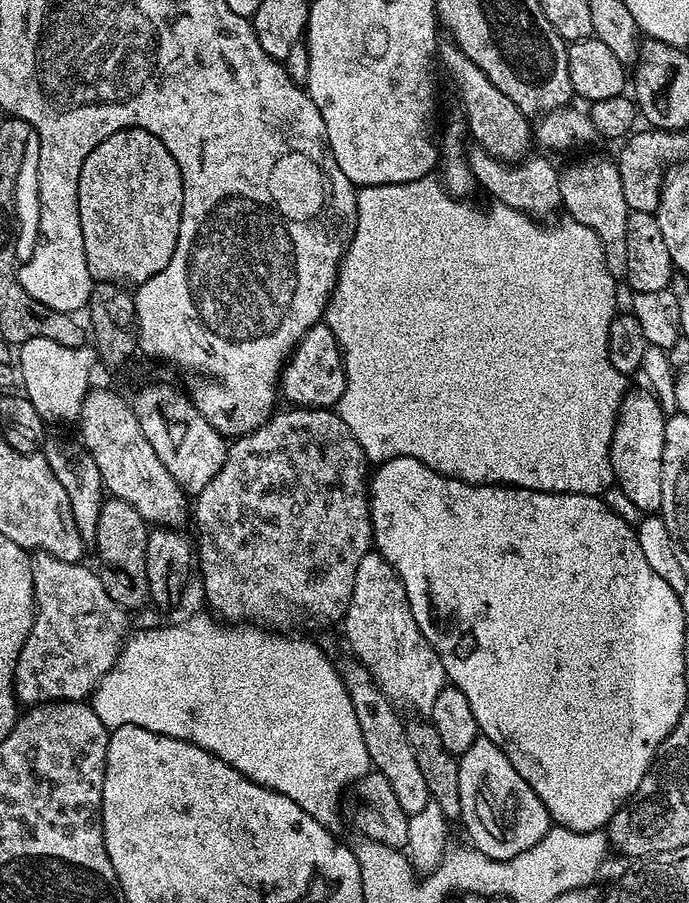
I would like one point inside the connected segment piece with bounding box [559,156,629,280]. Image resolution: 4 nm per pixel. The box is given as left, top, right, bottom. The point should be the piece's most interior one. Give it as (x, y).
(590, 190)

